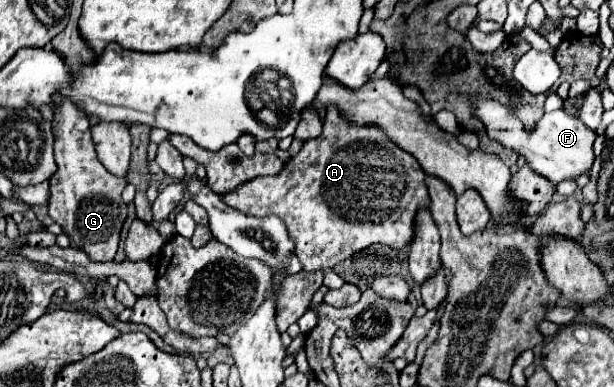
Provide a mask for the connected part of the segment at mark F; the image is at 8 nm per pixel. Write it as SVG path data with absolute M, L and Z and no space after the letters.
M470 97L470 103L474 105L476 119L486 127L486 133L502 143L504 147L512 149L520 157L526 159L530 169L546 179L550 183L560 183L564 179L576 179L580 173L588 171L594 163L594 139L596 133L586 127L578 117L570 117L564 113L564 109L544 113L538 123L534 123L532 129L526 129L524 123L516 117L512 109L508 109L504 103L498 103L496 99L486 97Z

